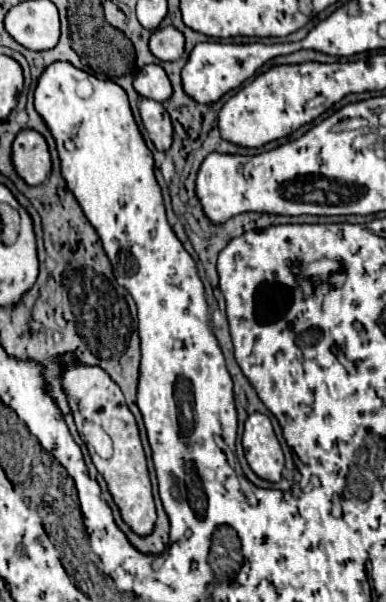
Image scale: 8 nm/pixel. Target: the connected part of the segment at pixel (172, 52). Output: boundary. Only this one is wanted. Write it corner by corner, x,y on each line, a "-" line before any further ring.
164,27
152,33
150,51
160,61
176,61
184,51
184,37
174,27

